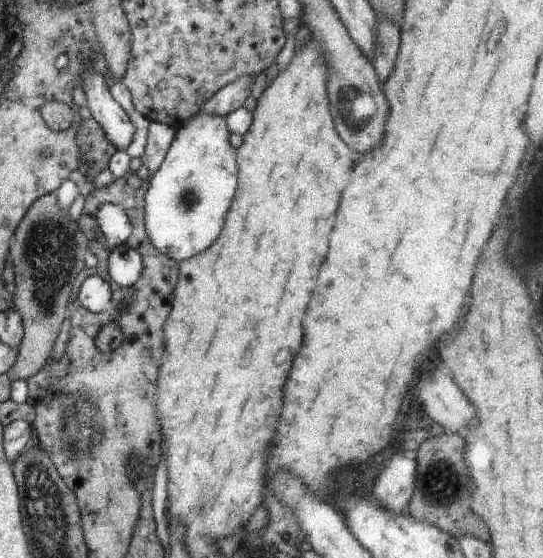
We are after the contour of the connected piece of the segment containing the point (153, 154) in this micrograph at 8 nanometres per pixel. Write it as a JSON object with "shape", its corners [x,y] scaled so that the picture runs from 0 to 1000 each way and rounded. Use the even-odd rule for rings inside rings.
{"shape":[[[276,219],[273,256],[260,281],[263,305],[284,314],[295,301],[302,281],[320,253],[324,231],[293,219]]]}

